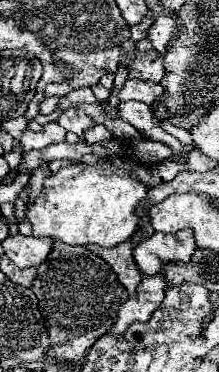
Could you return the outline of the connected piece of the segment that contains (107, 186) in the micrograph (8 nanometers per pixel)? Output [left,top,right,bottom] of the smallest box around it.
[26,164,148,248]

